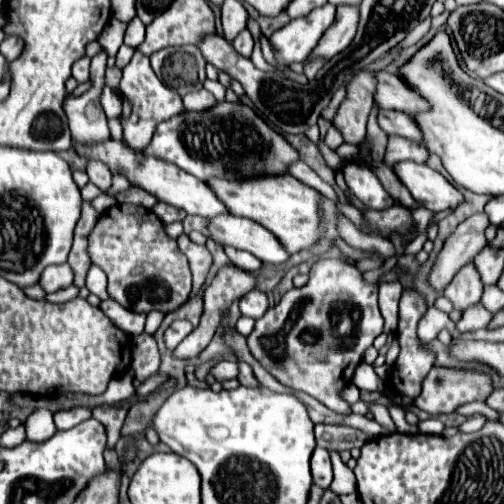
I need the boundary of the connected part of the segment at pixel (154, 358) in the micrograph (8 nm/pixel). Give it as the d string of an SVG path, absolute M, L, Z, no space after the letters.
M142 332L136 338L132 368L134 368L136 378L142 382L160 368L160 354L158 354L158 344L156 344L154 336Z

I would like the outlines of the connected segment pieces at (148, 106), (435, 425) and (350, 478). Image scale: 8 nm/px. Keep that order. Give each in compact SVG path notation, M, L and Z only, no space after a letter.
M134 52L130 64L124 68L122 72L122 80L118 86L118 92L130 102L132 112L128 118L120 116L122 122L122 132L124 132L124 140L134 148L134 150L144 150L156 130L156 124L160 124L160 120L170 120L172 116L176 116L176 112L184 112L184 104L182 98L172 92L170 88L166 88L164 84L160 84L160 80L156 78L156 74L150 68L150 60L148 56L144 56L142 52Z
M436 418L420 422L420 432L424 432L424 434L442 434L442 430L444 430L444 424Z
M330 452L332 464L334 464L334 480L332 480L332 492L334 494L350 494L356 490L354 472L340 460L338 452Z

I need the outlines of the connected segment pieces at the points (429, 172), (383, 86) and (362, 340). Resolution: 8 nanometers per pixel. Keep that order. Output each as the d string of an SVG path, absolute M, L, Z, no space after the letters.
M396 162L394 174L410 190L418 204L432 212L444 212L462 204L464 196L436 170L416 162Z
M376 72L376 96L374 102L380 108L400 110L400 112L420 112L428 104L410 88L396 72Z
M328 258L328 260L318 260L318 262L310 268L310 280L308 280L306 286L302 286L300 290L298 290L298 288L292 288L290 292L286 292L286 294L282 296L280 304L268 308L268 312L266 312L260 320L256 320L256 326L254 326L254 330L250 332L250 336L248 336L246 340L248 340L248 348L250 348L252 356L254 356L276 380L280 380L282 384L286 384L286 386L290 386L290 388L296 388L296 390L302 390L302 392L310 394L312 398L316 398L318 402L322 402L324 406L328 406L328 408L334 410L334 412L346 414L346 412L350 410L350 404L346 404L346 402L338 396L338 390L352 380L352 374L354 374L356 366L362 362L364 350L372 346L372 342L374 342L374 338L376 338L378 334L382 334L382 326L384 326L384 318L382 318L380 308L378 308L378 284L366 282L366 280L362 278L362 272L360 272L358 268L348 266L348 264L344 264L342 260L332 260L332 258Z

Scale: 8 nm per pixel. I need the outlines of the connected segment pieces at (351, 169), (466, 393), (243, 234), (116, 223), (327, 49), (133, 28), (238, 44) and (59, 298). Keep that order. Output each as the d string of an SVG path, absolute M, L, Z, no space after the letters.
M348 162L344 166L344 180L350 192L370 210L384 210L394 204L390 194L382 188L380 180L376 178L374 170L366 164Z
M434 366L424 382L422 382L422 394L416 398L416 408L438 416L438 414L452 414L458 406L468 402L484 402L492 392L492 376L480 370L468 370L468 368L442 368Z
M232 214L214 216L208 218L208 230L210 230L210 238L216 244L252 252L262 262L280 264L286 262L290 256L276 240L276 236L272 236L272 232L268 232L264 226L248 218L240 218Z
M114 204L100 214L88 234L88 256L108 276L110 298L134 312L174 312L190 294L192 278L186 256L164 230L152 210L130 204Z
M340 6L340 8L336 8L336 20L328 28L328 32L324 32L324 36L320 38L320 42L318 42L316 50L312 52L312 56L322 56L322 58L330 60L332 56L336 56L344 48L348 48L350 42L354 40L358 20L360 20L358 6Z
M134 18L124 34L124 44L128 44L130 48L138 48L144 42L144 24L140 22L140 18Z
M242 30L242 32L236 36L236 40L232 42L232 46L234 46L234 50L236 50L240 56L244 56L244 58L250 58L250 54L252 54L252 48L254 48L252 34L250 34L248 30Z
M68 286L68 288L60 290L60 292L48 294L46 300L48 300L48 302L68 302L68 300L72 300L72 298L76 298L76 296L78 296L78 288L76 288L76 286Z

